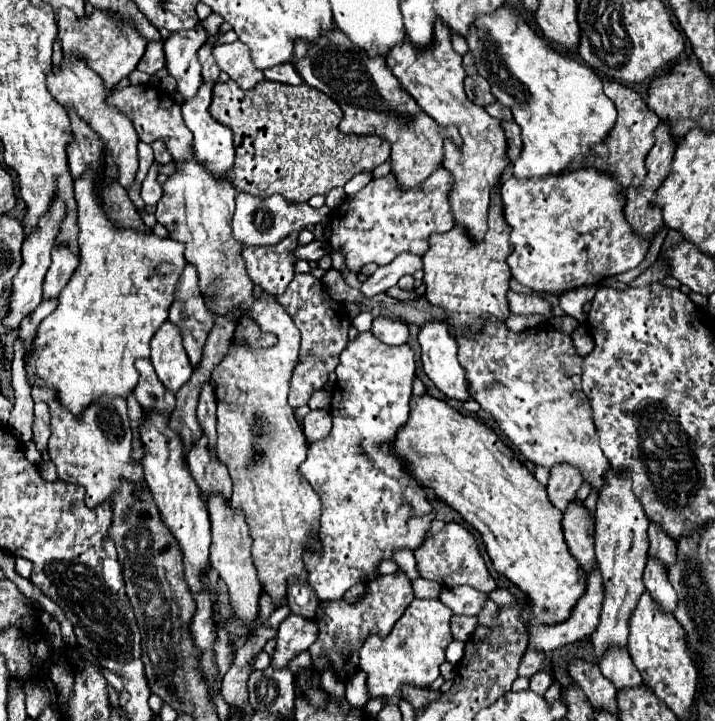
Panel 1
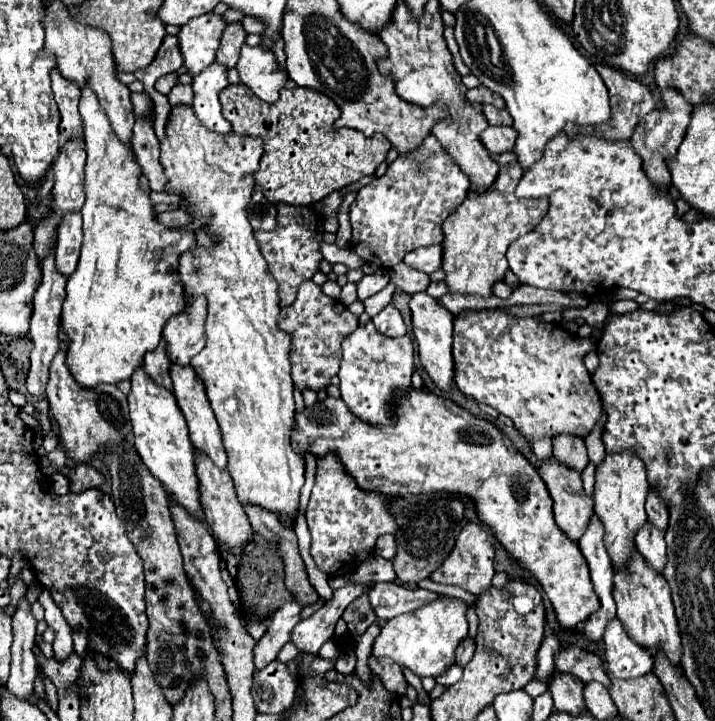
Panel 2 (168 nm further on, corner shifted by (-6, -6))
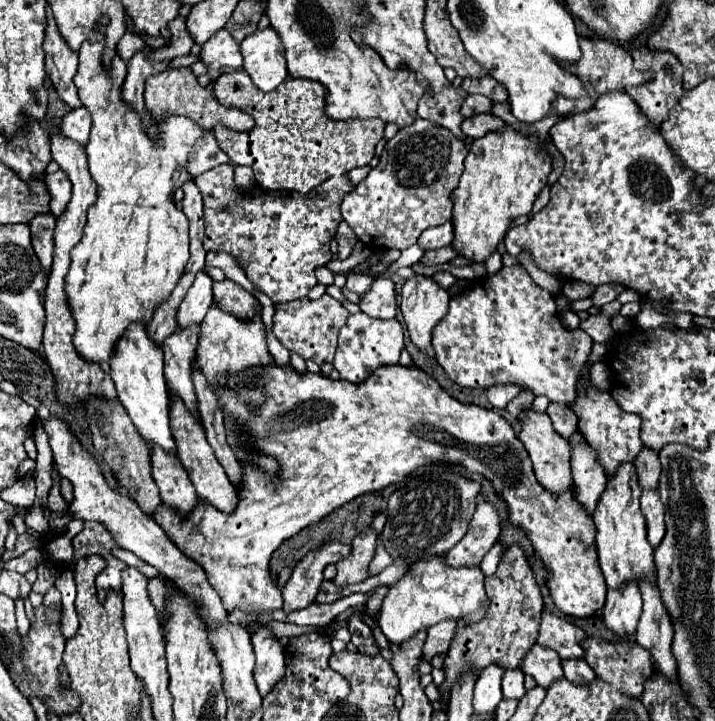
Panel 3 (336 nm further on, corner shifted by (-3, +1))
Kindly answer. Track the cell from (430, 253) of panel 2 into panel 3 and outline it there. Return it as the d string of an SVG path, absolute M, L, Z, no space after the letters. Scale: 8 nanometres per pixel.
M447 221L445 225L439 225L439 227L433 227L433 229L427 229L425 233L421 233L419 237L419 245L423 251L429 251L429 249L443 249L449 245L449 241L453 241L453 225L451 221Z

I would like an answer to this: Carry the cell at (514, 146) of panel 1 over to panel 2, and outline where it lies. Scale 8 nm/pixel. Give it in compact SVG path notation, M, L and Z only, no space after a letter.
M488 126L480 134L480 140L490 154L510 152L516 144L516 138L518 138L518 132L512 126Z

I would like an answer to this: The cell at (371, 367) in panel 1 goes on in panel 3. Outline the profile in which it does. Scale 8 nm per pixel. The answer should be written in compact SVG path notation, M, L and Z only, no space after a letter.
M365 313L349 315L347 323L339 331L339 345L333 367L339 371L339 377L343 381L363 383L371 375L371 371L385 365L399 365L401 349L403 349L403 329L397 319L381 321Z

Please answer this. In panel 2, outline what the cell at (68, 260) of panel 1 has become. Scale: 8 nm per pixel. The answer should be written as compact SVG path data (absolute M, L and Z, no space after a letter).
M80 212L64 214L58 228L58 246L56 246L56 268L70 276L78 264L82 246L82 216Z

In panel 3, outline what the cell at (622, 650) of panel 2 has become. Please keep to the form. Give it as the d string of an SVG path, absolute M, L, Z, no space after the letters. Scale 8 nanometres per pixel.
M627 585L625 589L609 589L607 601L601 611L601 619L615 635L635 641L637 625L641 617L641 593L637 585Z

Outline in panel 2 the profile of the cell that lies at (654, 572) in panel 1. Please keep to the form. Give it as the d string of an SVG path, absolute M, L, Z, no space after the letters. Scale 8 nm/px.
M650 522L644 524L644 528L640 528L640 532L636 532L636 548L652 568L656 568L656 570L664 568L666 544L664 544L664 532L660 532L660 528L656 528Z

